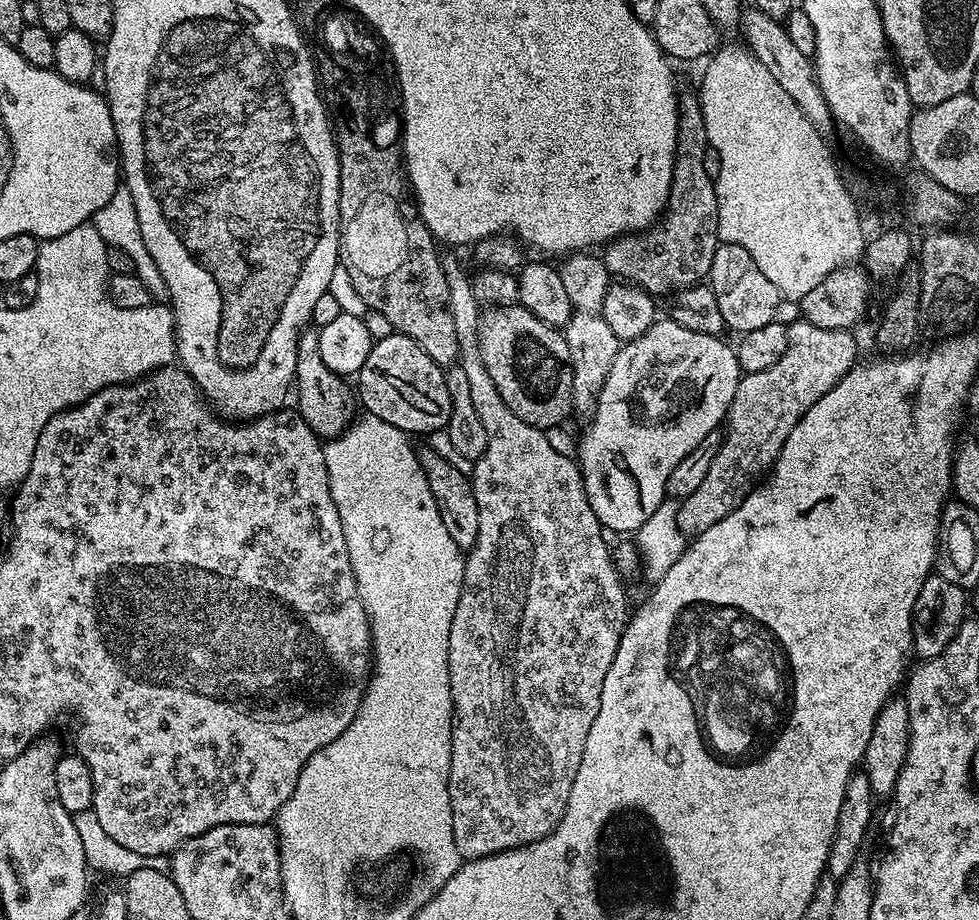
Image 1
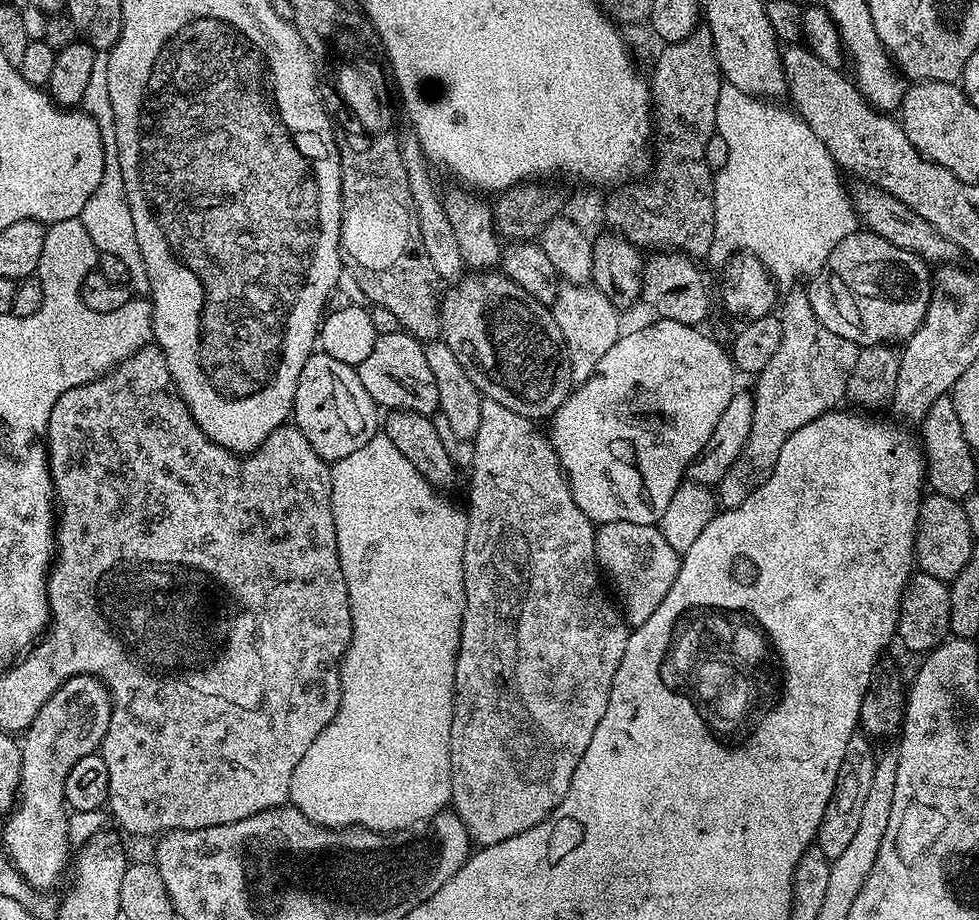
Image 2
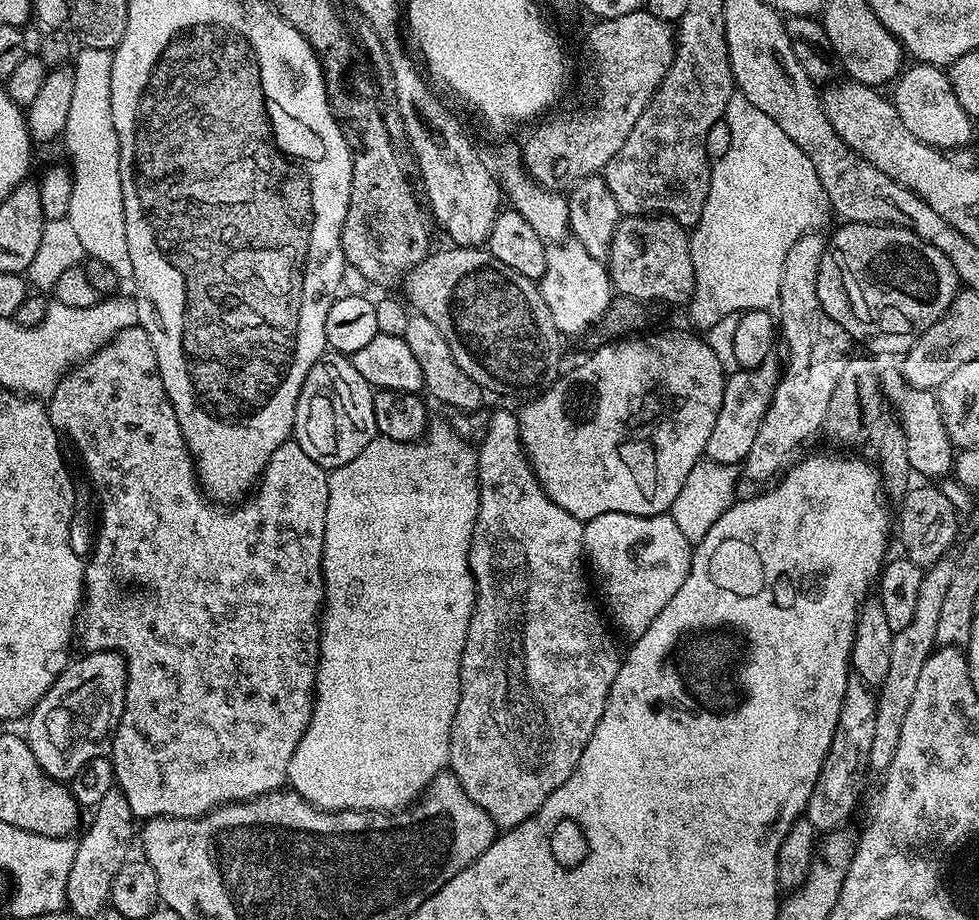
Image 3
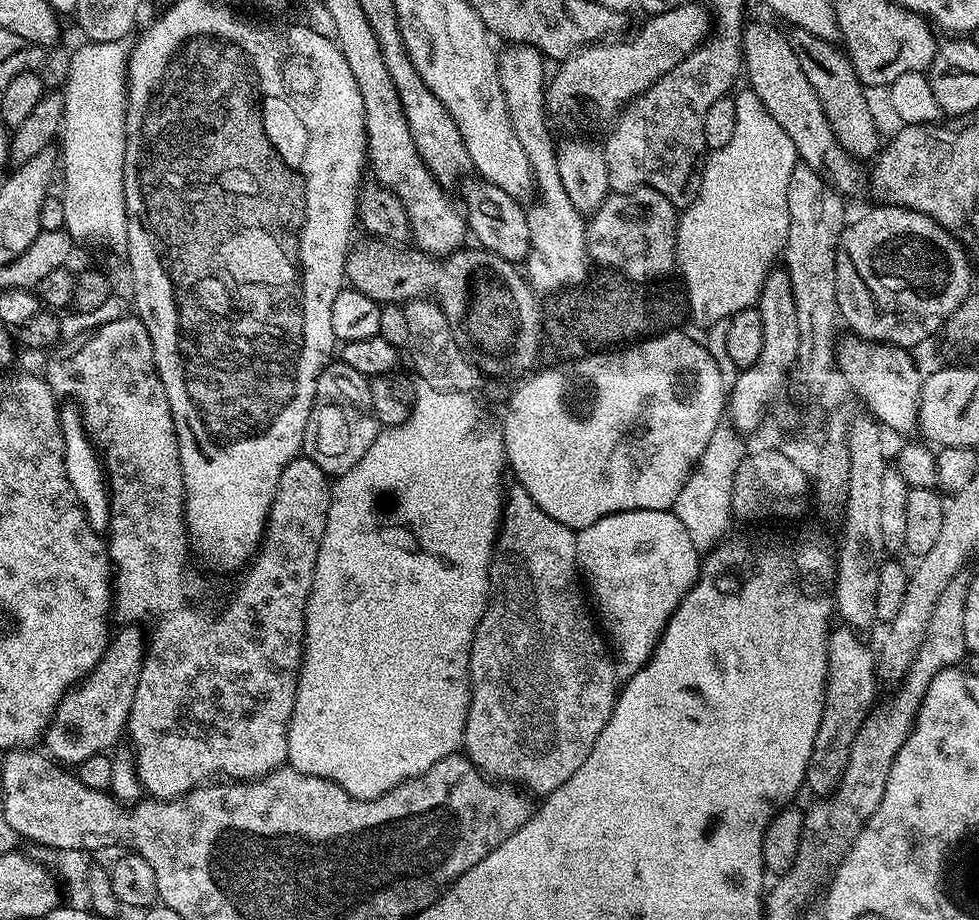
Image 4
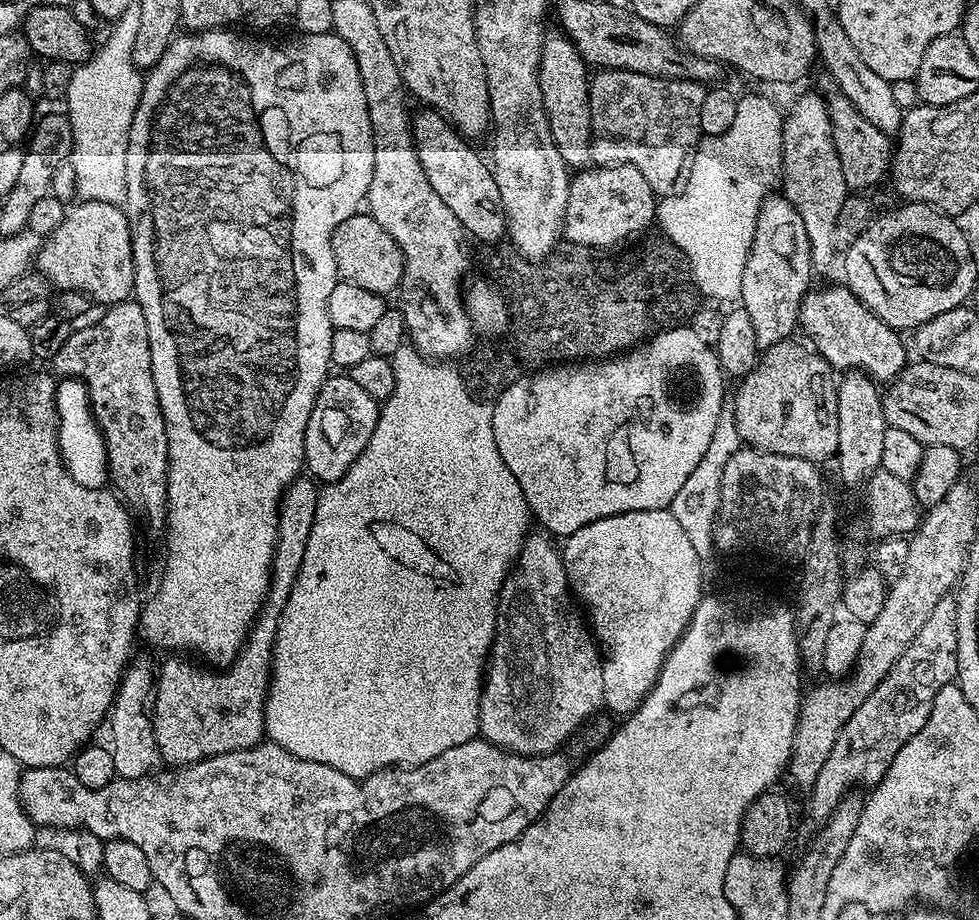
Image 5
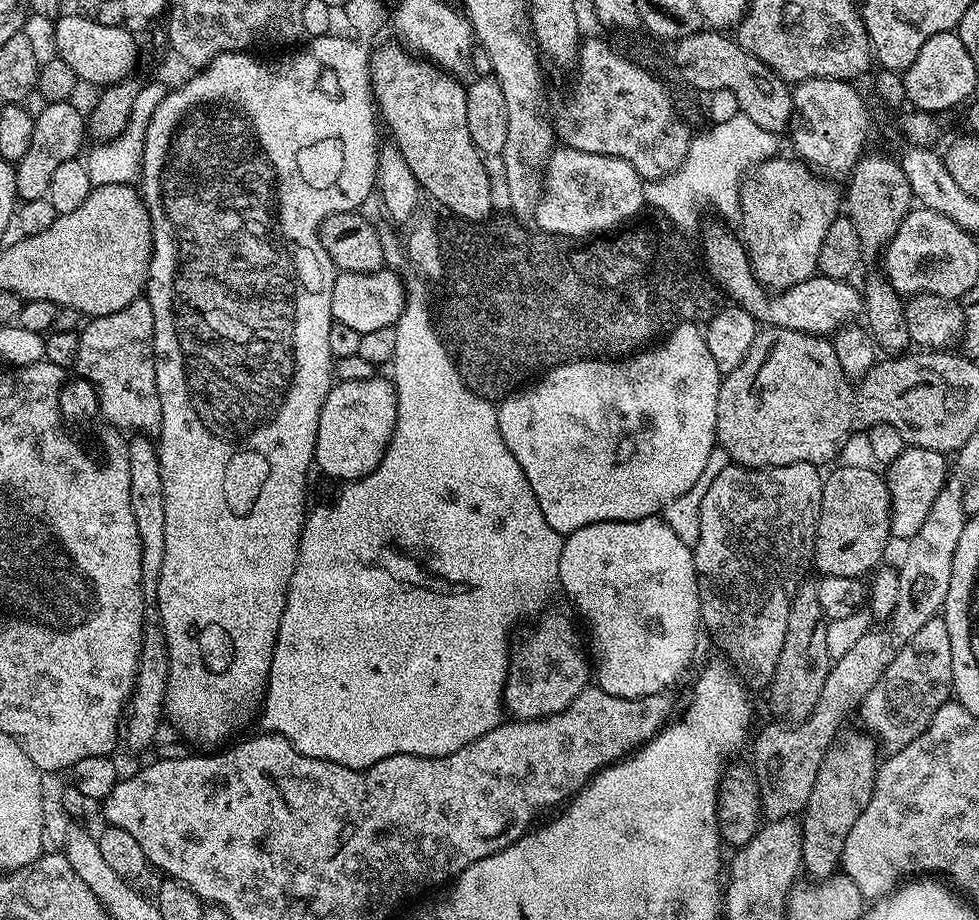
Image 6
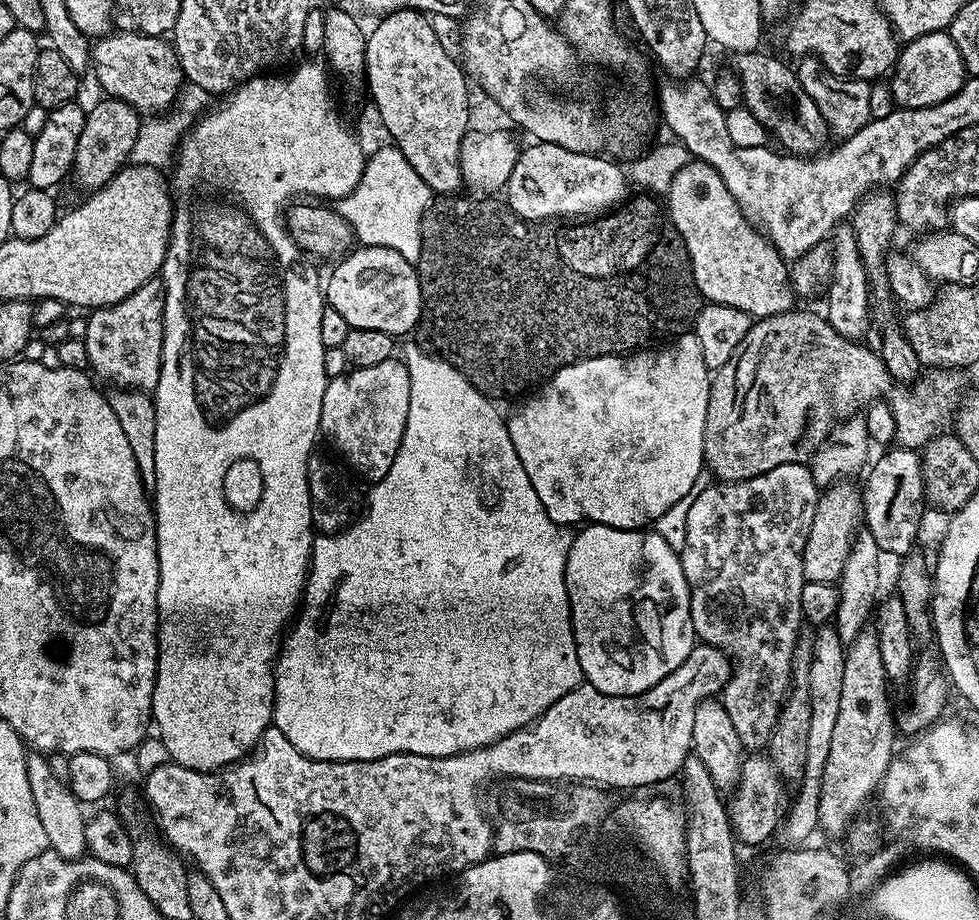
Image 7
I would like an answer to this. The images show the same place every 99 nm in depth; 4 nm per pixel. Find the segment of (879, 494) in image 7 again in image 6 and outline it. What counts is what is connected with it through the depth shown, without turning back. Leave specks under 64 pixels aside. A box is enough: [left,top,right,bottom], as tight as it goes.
[886,447,950,542]

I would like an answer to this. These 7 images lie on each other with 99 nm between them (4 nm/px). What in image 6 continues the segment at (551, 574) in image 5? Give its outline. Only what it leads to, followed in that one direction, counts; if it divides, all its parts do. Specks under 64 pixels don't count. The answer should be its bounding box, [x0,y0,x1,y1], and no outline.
[504,612,590,720]

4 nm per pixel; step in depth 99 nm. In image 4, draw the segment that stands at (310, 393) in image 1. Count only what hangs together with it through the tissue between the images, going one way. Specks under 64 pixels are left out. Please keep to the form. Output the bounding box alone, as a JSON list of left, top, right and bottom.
[303,362,380,477]

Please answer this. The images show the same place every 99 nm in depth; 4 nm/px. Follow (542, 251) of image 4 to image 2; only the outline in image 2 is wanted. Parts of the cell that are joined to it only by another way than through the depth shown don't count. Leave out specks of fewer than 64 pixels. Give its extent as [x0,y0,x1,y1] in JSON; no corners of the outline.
[550,286,622,385]

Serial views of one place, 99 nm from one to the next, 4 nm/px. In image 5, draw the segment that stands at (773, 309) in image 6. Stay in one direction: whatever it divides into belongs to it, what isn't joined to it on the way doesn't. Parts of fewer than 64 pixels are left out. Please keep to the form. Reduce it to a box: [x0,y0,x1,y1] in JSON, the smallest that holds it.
[798,284,908,382]

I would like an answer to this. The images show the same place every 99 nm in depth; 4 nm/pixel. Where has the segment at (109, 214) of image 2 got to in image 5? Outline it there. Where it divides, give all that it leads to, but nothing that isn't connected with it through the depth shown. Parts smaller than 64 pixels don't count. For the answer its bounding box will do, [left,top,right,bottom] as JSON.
[66,2,144,206]

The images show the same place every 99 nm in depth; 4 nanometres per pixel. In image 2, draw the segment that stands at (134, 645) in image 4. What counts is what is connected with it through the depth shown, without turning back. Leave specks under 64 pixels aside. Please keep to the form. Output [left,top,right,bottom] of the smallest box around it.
[3,674,112,892]

